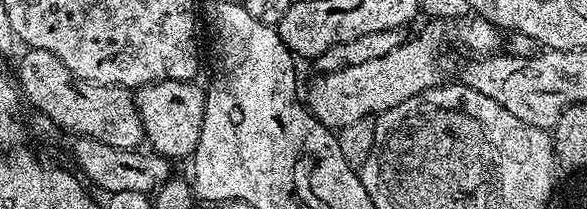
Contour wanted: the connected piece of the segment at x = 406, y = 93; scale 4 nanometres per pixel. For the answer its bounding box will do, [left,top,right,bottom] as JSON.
[308,21,446,129]

